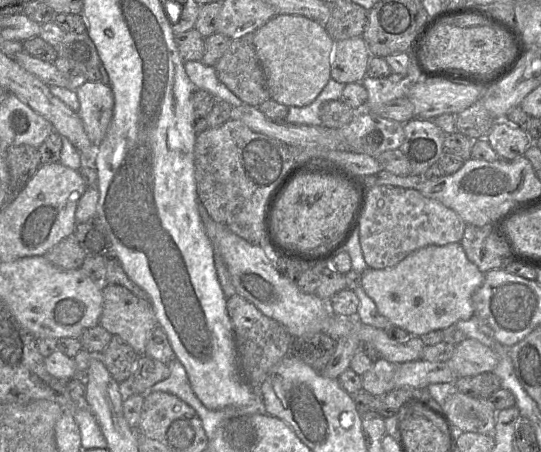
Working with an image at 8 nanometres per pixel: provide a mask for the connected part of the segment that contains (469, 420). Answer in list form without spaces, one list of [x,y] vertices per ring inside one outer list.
[[[456,391],[447,398],[443,410],[458,431],[494,436],[497,411],[489,400]]]

